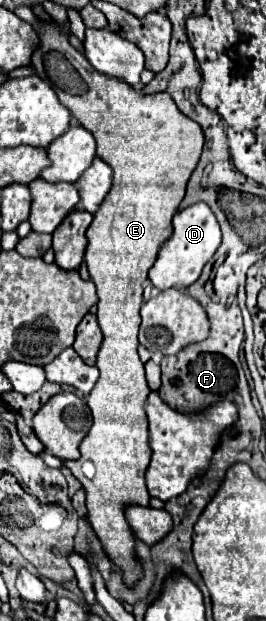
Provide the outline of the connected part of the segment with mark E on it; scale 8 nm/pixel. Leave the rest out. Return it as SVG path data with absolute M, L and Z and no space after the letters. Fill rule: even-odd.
M38 18L34 30L40 38L40 46L32 54L36 74L46 82L58 82L58 88L54 86L58 100L68 106L72 116L78 118L84 128L92 130L98 146L96 154L108 162L114 172L112 188L100 204L100 210L94 214L94 222L86 230L88 248L84 258L90 278L98 288L98 322L104 334L96 360L100 378L88 396L88 408L92 410L94 422L80 444L82 456L64 462L64 466L70 468L86 488L88 520L92 520L92 528L110 560L124 570L124 582L132 586L140 576L140 566L136 562L134 534L124 518L124 508L128 504L148 506L150 496L144 484L144 474L152 456L146 418L150 388L144 364L136 352L144 290L142 282L148 278L148 270L154 264L158 250L172 236L172 216L176 214L184 198L186 182L200 160L204 132L198 122L190 120L176 108L176 102L168 92L144 94L134 90L122 78L112 78L92 70L86 56L68 42L68 26L58 26L56 22ZM86 460L92 460L96 466L94 480L86 480L82 474L82 462Z

